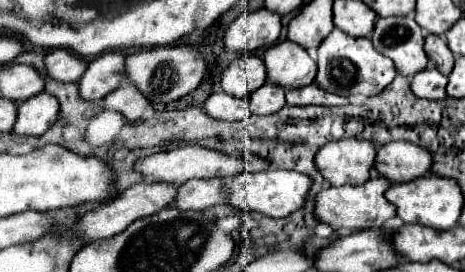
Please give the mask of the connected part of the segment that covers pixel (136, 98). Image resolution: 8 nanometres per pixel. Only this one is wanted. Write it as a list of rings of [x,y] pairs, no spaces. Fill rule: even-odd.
[[[124,85],[102,99],[104,109],[120,111],[128,121],[138,121],[148,107],[148,99],[140,93],[140,89],[132,89],[132,85]]]

